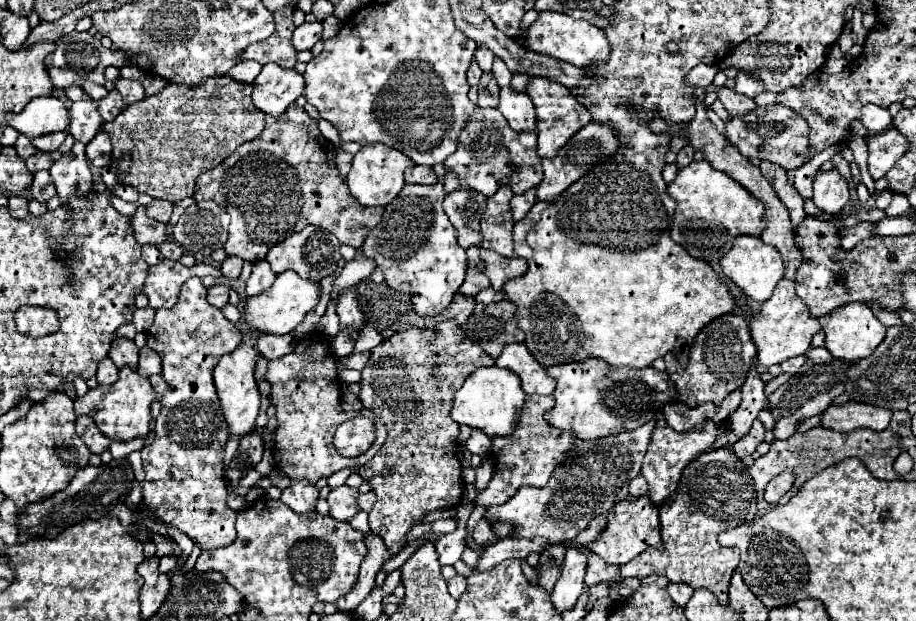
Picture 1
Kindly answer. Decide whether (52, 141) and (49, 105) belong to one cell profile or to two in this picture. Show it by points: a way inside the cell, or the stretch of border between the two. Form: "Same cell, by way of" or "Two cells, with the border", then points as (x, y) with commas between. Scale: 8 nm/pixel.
Two cells, with the border (31, 139), (46, 134), (51, 134), (52, 132), (65, 131)

